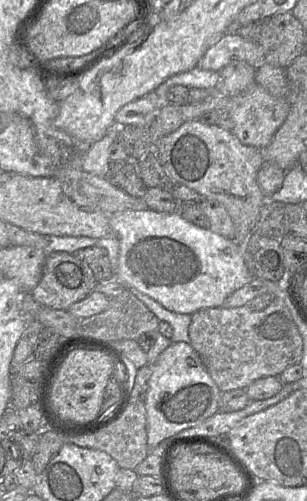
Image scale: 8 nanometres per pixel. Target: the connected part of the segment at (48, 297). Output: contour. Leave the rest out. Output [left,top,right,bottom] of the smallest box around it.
[32,251,96,311]

